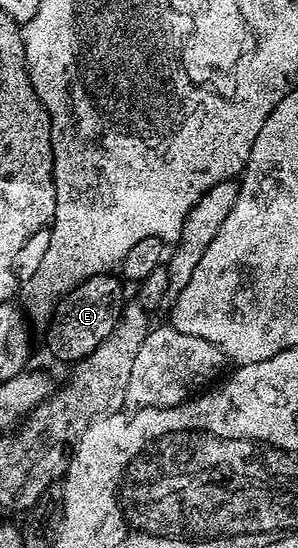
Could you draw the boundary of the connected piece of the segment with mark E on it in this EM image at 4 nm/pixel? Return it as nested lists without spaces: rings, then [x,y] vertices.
[[[116,274],[96,275],[61,298],[59,305],[53,310],[48,327],[43,331],[50,353],[59,362],[72,365],[99,349],[101,342],[109,336],[111,329],[115,329],[117,320],[121,317],[121,285],[122,280]]]

